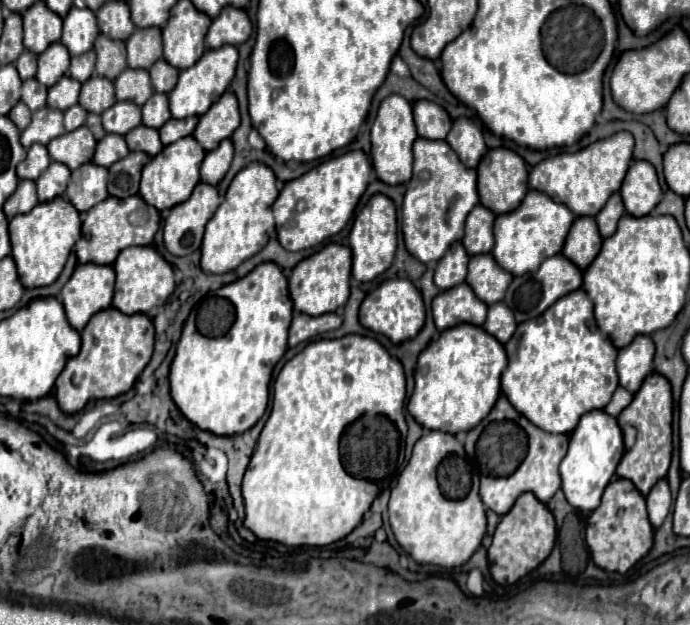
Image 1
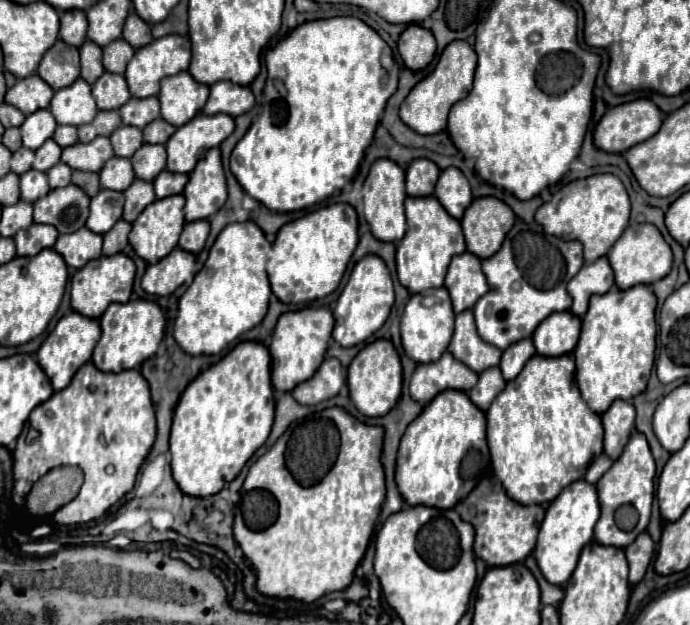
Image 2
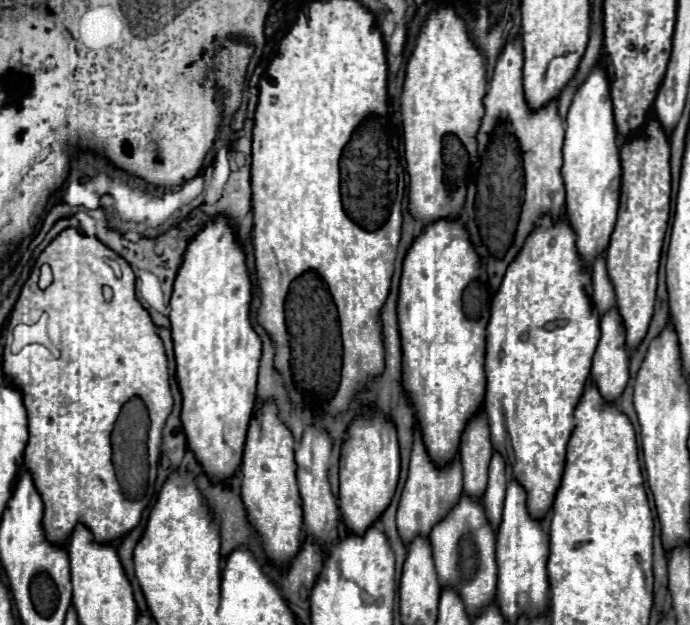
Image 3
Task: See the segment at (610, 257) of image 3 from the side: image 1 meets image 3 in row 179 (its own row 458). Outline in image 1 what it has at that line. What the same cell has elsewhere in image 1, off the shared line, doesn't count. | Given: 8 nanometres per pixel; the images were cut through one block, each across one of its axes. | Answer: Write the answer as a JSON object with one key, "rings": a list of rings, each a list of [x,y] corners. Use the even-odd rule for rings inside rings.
{"rings":[[[652,372],[644,380],[642,388],[634,394],[634,400],[630,406],[626,406],[620,416],[618,416],[620,426],[632,424],[638,430],[636,444],[624,454],[624,458],[618,464],[616,474],[620,478],[628,478],[634,482],[634,486],[640,490],[640,494],[648,494],[650,488],[666,476],[668,466],[670,466],[670,456],[672,456],[672,390],[670,382],[658,374]]]}

